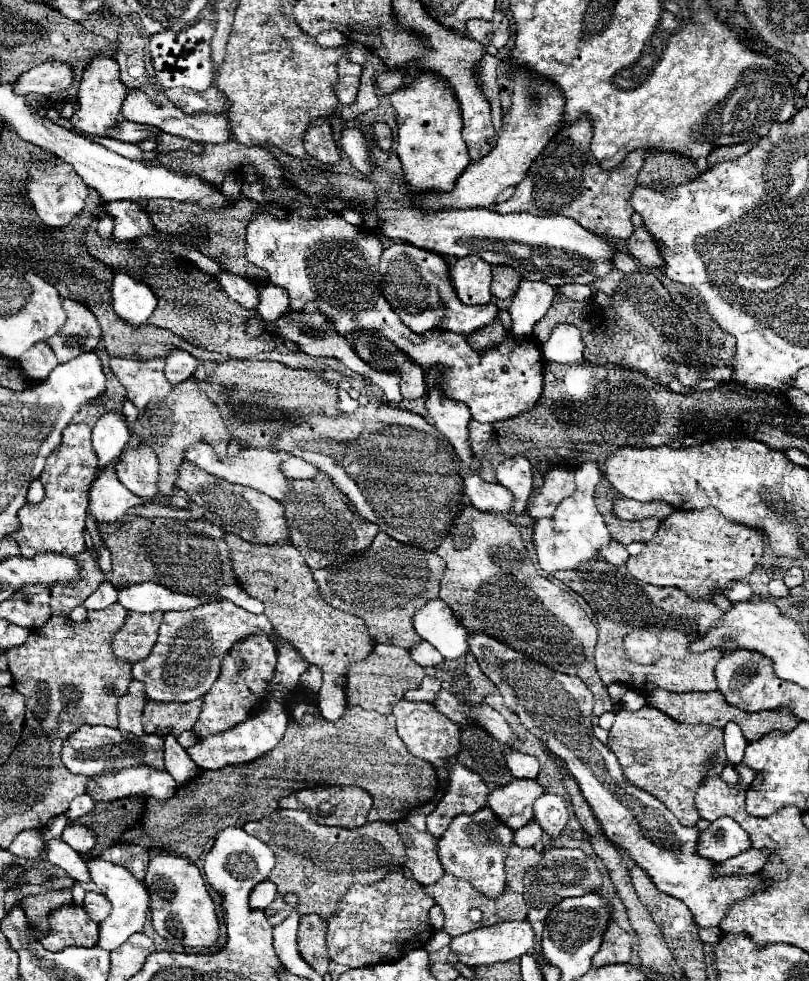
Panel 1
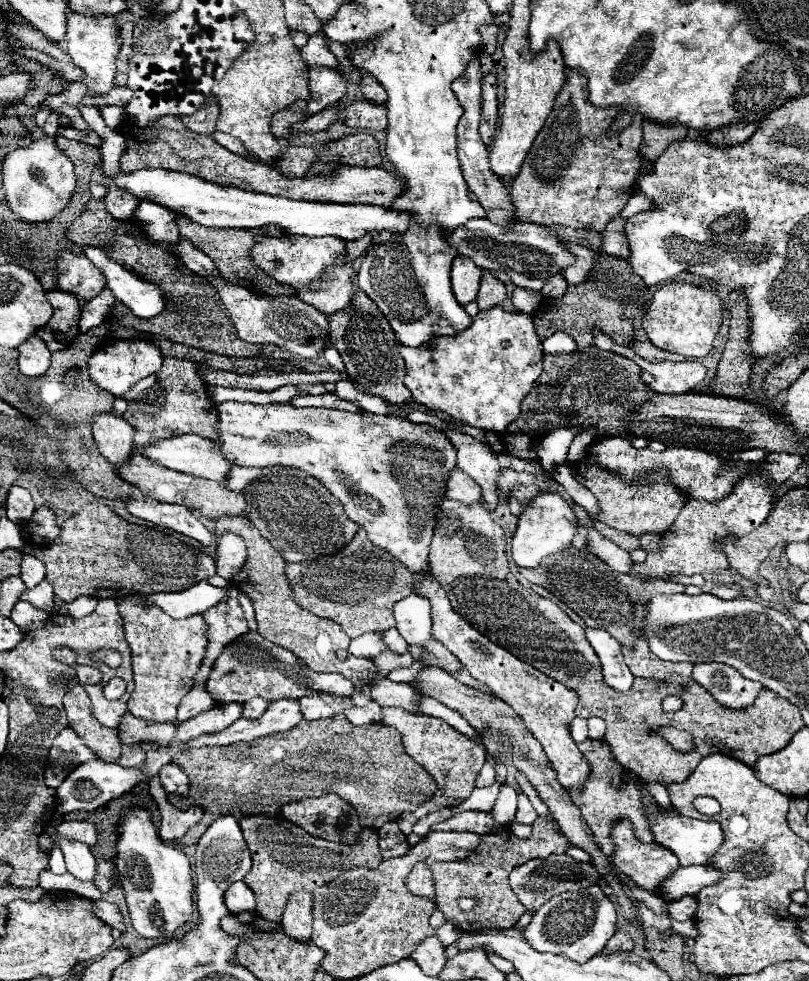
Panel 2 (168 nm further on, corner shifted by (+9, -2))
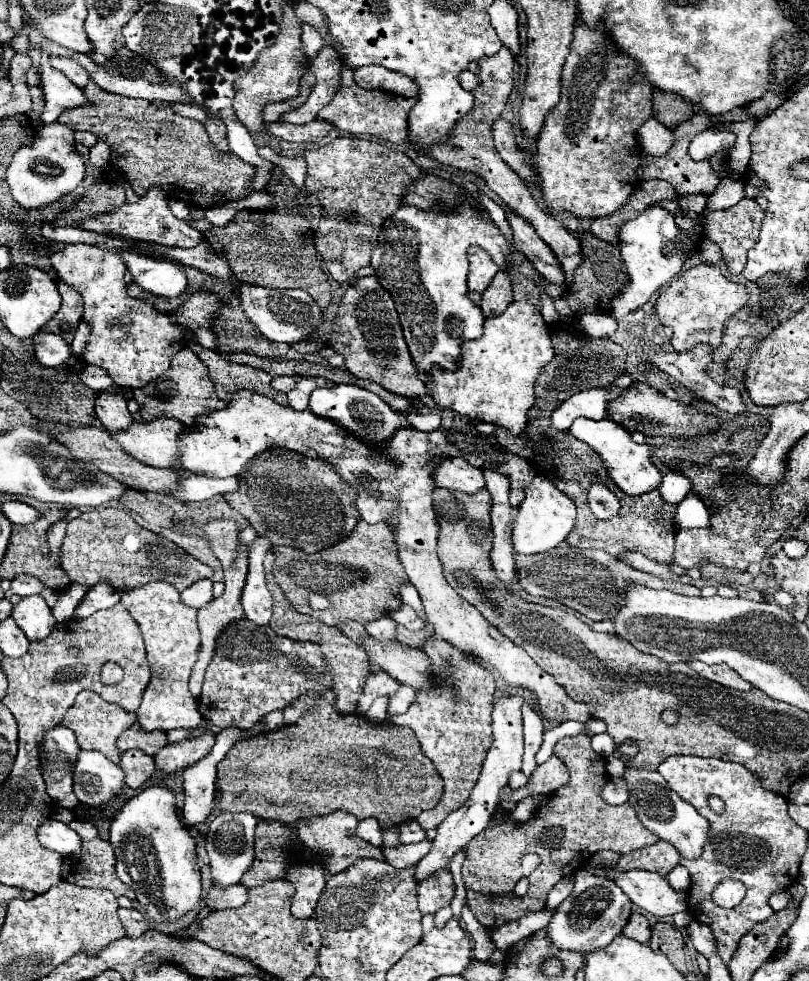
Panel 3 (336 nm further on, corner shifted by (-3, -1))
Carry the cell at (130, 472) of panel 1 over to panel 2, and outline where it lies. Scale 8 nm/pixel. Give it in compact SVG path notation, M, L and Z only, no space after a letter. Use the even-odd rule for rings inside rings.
M100 412L92 418L92 436L100 454L116 468L128 460L134 444L134 428L114 412Z

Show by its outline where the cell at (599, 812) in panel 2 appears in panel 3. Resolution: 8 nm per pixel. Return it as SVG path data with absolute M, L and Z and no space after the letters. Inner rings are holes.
M588 735L560 739L554 747L554 755L566 763L570 781L550 795L546 807L537 809L528 823L510 819L492 823L466 847L462 875L468 891L468 907L474 917L488 929L498 929L504 923L524 917L526 913L542 911L552 887L562 877L572 875L584 867L592 853L610 849L626 855L658 841L658 837L642 827L630 803L614 807L600 797L602 787L608 783L606 759L592 749ZM530 853L540 857L540 865L528 873L522 867L522 859ZM524 878L528 881L528 893L518 896L514 889Z

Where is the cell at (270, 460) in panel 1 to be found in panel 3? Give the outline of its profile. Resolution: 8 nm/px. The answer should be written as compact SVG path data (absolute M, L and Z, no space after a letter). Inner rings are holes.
M140 419L126 433L114 435L126 453L152 467L170 467L178 461L178 433L184 425L174 419L156 419L144 423Z

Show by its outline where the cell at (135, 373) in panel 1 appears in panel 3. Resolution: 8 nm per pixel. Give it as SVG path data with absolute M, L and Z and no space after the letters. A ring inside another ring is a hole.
M66 245L52 255L52 265L58 277L84 299L84 321L92 325L92 335L82 353L84 361L106 369L116 385L138 389L160 377L170 367L170 359L184 347L182 329L192 329L202 347L216 349L216 337L210 329L212 317L218 311L214 295L196 293L186 299L176 315L164 315L152 305L128 297L124 283L126 265L112 251L92 245Z

